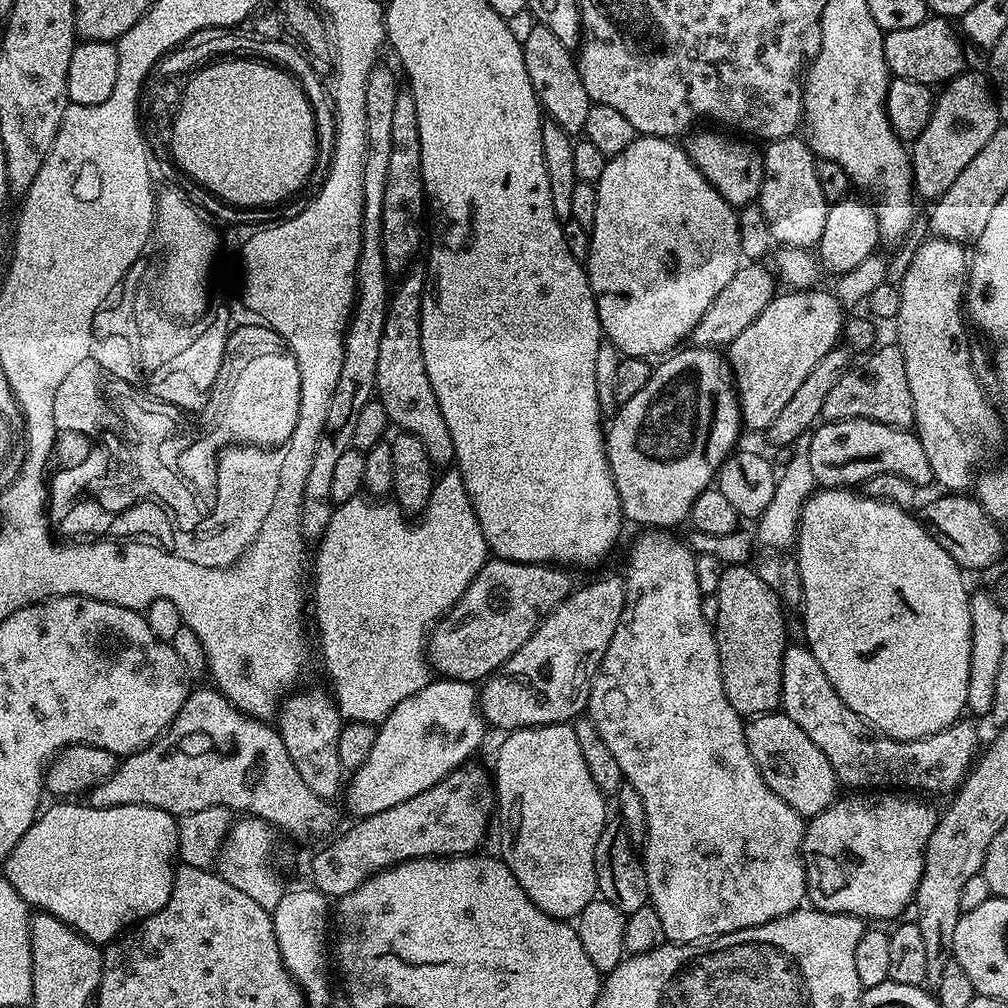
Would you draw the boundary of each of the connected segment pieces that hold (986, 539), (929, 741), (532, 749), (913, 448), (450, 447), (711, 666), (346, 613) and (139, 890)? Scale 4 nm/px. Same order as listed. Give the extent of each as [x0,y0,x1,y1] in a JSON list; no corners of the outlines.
[[923,494,1004,569],[780,643,978,793],[494,724,610,921],[810,418,933,488],[375,267,455,466],[587,530,808,944],[316,471,490,725],[2,802,178,946]]

